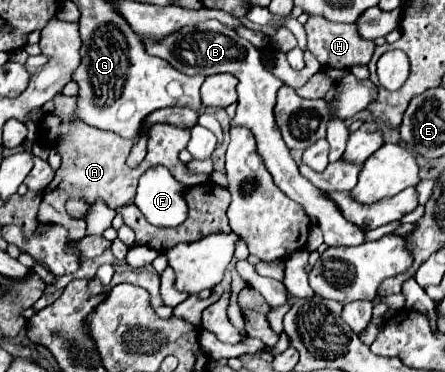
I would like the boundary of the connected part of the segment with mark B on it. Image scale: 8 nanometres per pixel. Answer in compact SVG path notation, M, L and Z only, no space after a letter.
M204 21L196 27L184 27L182 31L176 31L176 35L170 35L168 39L162 39L160 43L146 39L144 41L150 55L158 55L166 59L174 69L180 69L180 73L186 75L212 75L212 73L232 73L238 77L238 111L232 119L232 126L248 127L256 137L258 153L262 155L270 175L274 177L274 183L296 203L304 207L304 211L312 217L316 217L318 227L324 233L326 245L362 245L366 241L366 229L358 227L356 223L348 221L338 205L328 199L324 191L314 187L308 179L304 179L298 173L298 165L292 159L274 119L274 105L276 105L276 91L284 85L278 77L274 77L262 63L260 51L248 43L246 39L238 37L234 29L224 27L218 21Z

